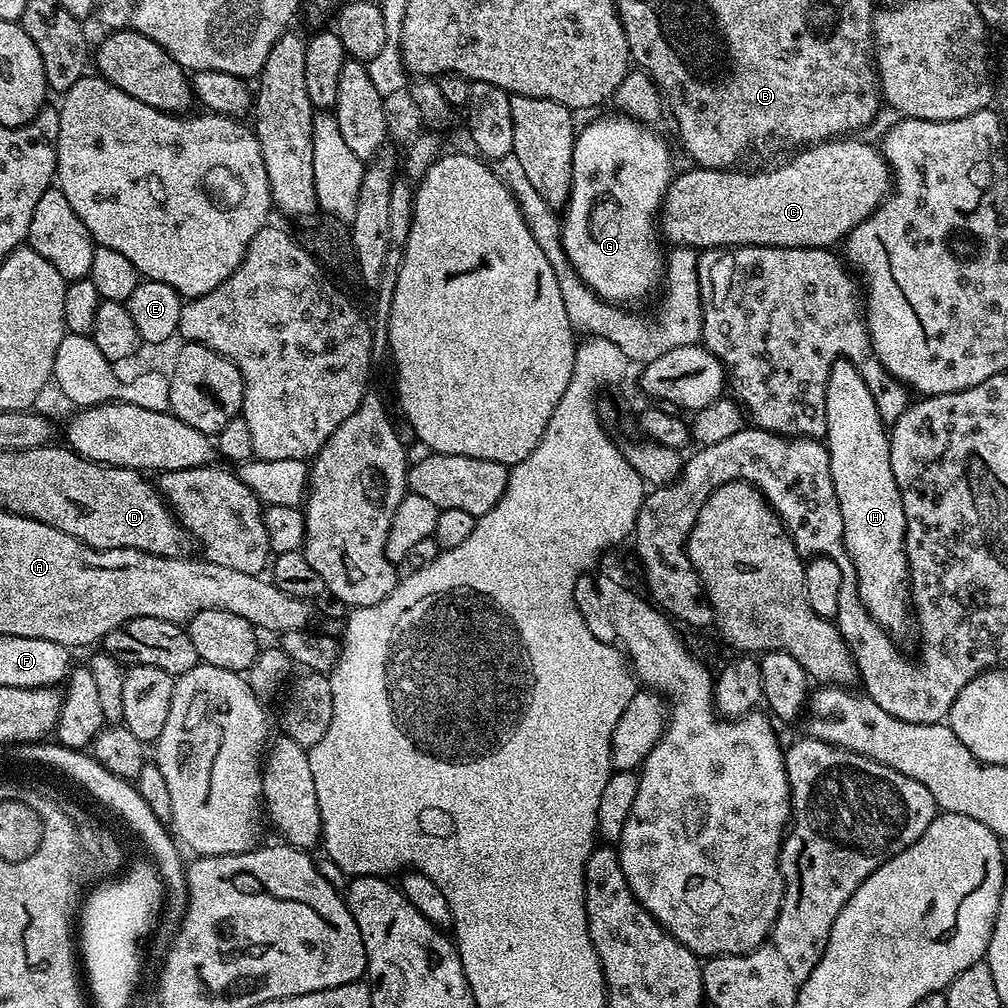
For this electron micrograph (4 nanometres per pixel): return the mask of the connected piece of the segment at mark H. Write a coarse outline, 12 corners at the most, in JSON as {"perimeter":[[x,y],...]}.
{"perimeter":[[826,382],[830,474],[860,601],[910,628],[906,514],[874,394]]}

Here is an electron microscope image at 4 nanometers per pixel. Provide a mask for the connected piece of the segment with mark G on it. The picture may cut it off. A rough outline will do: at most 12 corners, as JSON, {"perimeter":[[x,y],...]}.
{"perimeter":[[627,114],[576,133],[560,241],[601,300],[659,289],[668,148]]}

